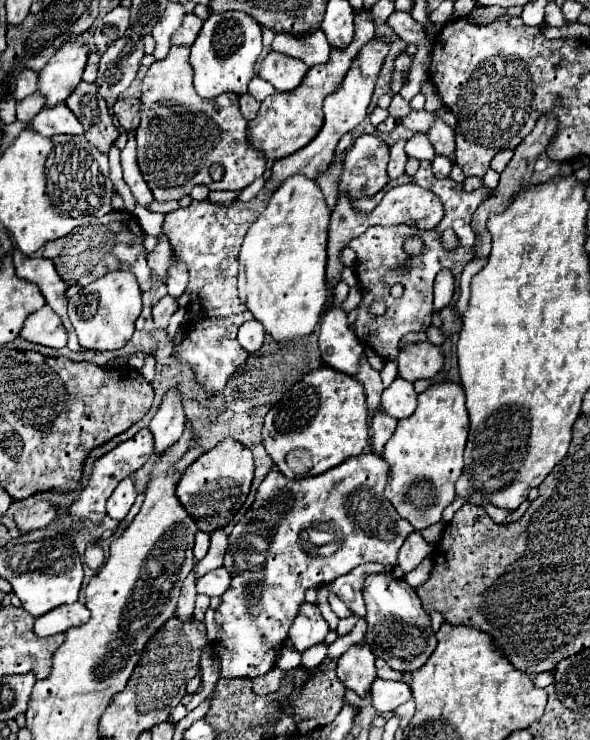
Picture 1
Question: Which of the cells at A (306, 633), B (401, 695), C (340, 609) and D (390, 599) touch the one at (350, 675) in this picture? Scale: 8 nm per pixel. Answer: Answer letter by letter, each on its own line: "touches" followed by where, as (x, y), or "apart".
A: apart
B: touches (371, 683)
C: apart
D: touches (370, 648)

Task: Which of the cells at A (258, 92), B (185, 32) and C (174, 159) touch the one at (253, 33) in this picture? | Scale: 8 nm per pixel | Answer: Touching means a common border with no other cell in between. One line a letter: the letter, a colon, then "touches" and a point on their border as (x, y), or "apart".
A: touches (249, 83)
B: touches (198, 33)
C: touches (193, 85)

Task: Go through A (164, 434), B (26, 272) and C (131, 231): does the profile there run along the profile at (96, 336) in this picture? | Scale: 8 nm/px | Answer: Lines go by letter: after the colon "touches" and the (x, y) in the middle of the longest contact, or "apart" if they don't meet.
A: apart
B: touches (72, 326)
C: touches (117, 270)

